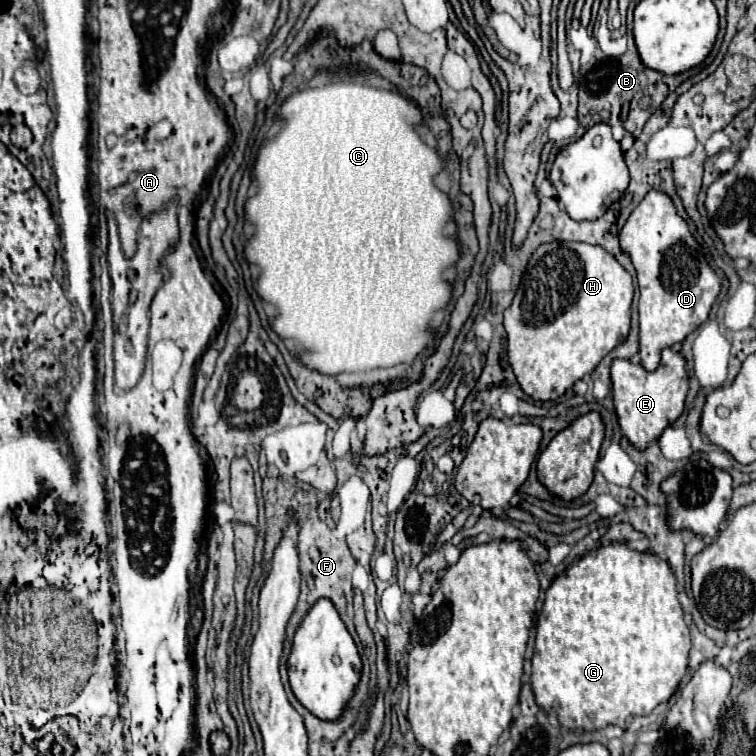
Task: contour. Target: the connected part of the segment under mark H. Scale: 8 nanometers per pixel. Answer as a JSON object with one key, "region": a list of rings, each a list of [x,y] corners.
{"region":[[[551,242],[539,246],[521,278],[511,306],[505,310],[507,356],[521,390],[533,400],[557,400],[577,380],[593,372],[605,354],[629,334],[633,300],[631,274],[603,248],[583,242]]]}

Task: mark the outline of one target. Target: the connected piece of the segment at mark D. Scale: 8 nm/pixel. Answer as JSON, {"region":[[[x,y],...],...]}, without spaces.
{"region":[[[651,190],[639,202],[639,206],[631,212],[627,224],[623,226],[623,230],[619,234],[619,246],[621,246],[621,252],[631,258],[635,272],[637,272],[639,290],[641,290],[641,298],[639,298],[639,356],[641,356],[641,366],[651,372],[659,366],[659,358],[661,358],[663,348],[669,348],[677,342],[683,342],[687,334],[691,334],[695,328],[699,328],[707,320],[709,310],[711,310],[715,298],[719,296],[721,278],[709,268],[693,234],[687,228],[687,222],[677,216],[671,198],[661,190]]]}

